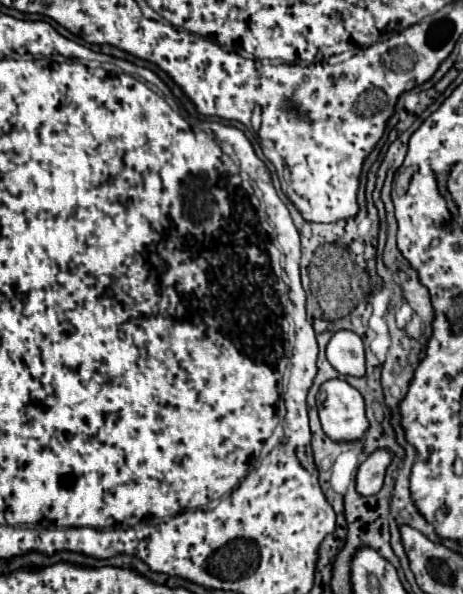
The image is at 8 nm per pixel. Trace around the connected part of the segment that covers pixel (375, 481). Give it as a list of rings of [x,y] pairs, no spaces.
[[[377,449],[371,453],[357,471],[357,491],[361,495],[375,495],[383,487],[385,471],[393,461],[393,453],[387,449]]]

